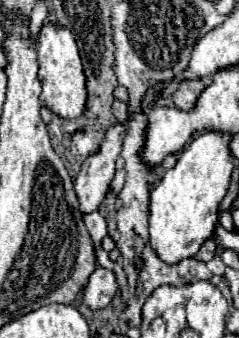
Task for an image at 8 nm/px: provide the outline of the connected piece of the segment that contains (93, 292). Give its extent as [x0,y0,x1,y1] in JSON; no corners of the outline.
[84,266,118,310]

